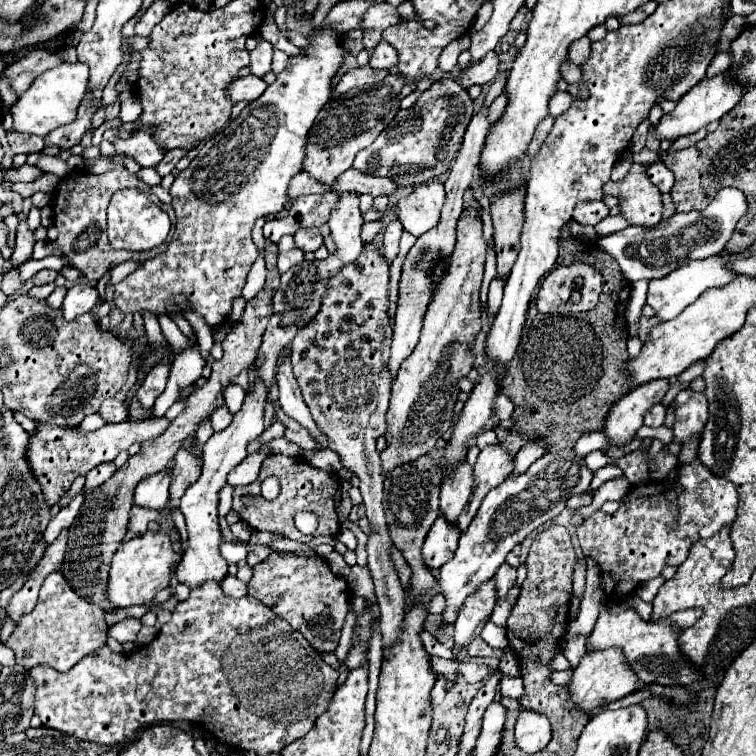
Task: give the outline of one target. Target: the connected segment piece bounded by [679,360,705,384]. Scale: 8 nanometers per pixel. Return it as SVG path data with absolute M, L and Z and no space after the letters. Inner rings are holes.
M705 360L697 362L695 366L689 366L689 368L679 376L679 380L681 380L681 382L685 382L685 384L689 384L693 378L699 378L699 376L703 374L703 366L705 366Z

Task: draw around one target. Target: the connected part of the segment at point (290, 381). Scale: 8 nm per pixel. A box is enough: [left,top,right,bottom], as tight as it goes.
[277,354,329,450]

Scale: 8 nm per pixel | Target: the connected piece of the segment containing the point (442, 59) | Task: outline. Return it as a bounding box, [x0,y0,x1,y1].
[439,36,469,72]

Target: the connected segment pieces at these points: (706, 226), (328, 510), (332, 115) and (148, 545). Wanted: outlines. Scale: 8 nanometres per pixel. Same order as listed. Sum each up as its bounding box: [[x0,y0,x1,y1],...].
[[597,188,747,282],[233,454,339,540],[303,74,405,186],[107,508,181,608]]

